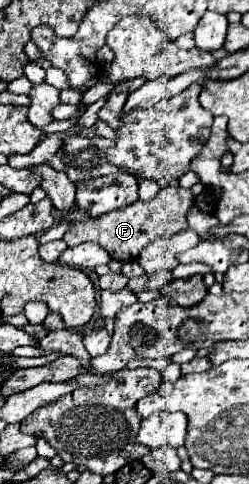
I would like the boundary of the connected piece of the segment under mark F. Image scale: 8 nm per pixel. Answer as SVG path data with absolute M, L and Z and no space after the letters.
M168 187L168 189L160 189L158 195L152 201L136 201L128 207L116 209L108 215L100 215L96 219L90 219L90 215L84 215L82 209L70 209L64 217L70 223L70 229L66 231L66 235L62 237L68 247L72 245L80 245L86 241L96 241L100 243L108 255L116 261L132 261L136 259L136 255L154 239L162 237L162 235L176 235L180 231L188 229L188 213L194 207L194 195L190 189L182 189L182 187Z

